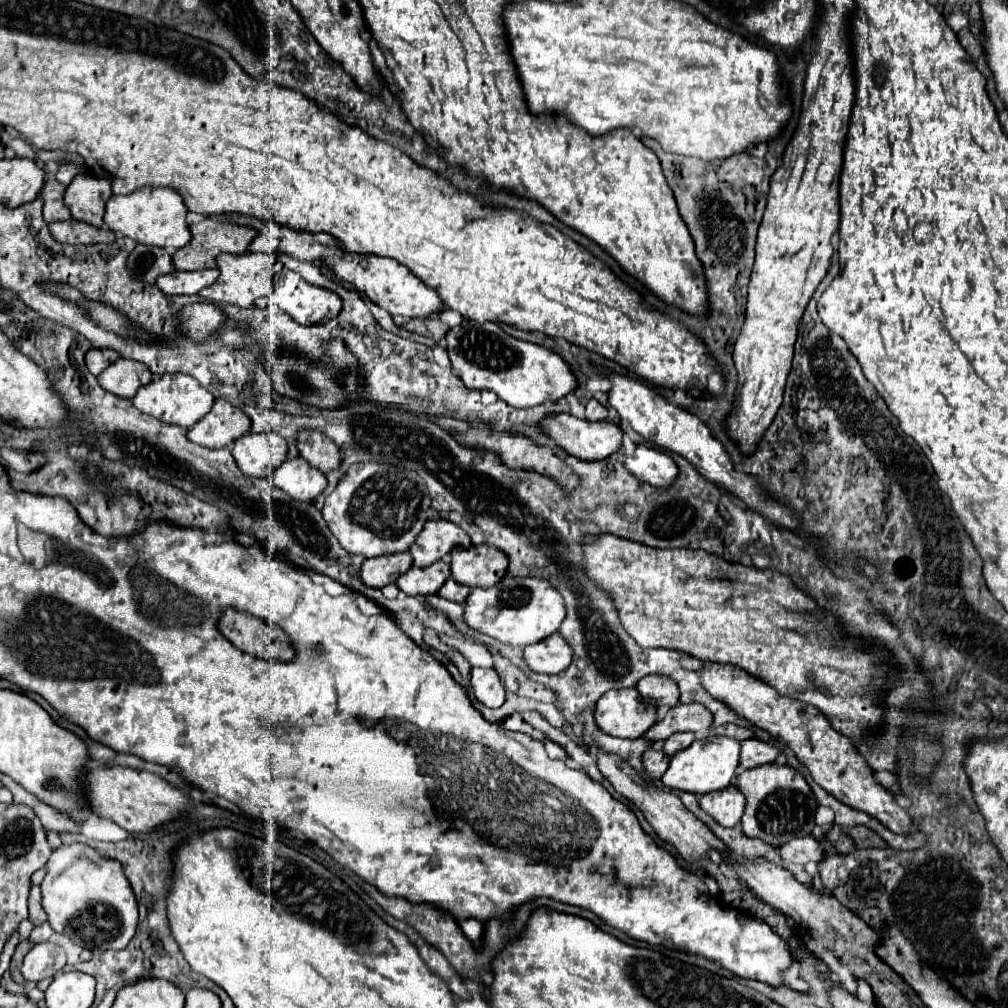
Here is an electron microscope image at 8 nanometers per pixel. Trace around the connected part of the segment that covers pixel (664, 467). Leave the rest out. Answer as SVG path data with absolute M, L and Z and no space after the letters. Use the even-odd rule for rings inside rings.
M636 445L634 455L626 457L624 465L632 475L636 475L636 479L654 487L668 487L678 475L678 467L672 457L648 445Z

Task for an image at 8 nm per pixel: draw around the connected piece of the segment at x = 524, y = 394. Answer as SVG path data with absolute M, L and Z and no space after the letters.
M464 319L446 333L452 369L468 389L494 391L512 407L534 407L546 399L556 401L576 389L576 377L554 351L510 337L498 323L472 323Z

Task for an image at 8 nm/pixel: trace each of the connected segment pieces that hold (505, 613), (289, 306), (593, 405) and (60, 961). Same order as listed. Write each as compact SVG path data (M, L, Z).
M506 577L490 589L472 589L464 603L464 621L470 629L506 645L526 647L558 631L566 617L562 595L540 577Z
M294 275L294 281L292 281L292 277L288 277L288 279L284 277L284 283L272 295L272 303L278 305L284 313L288 313L300 325L322 323L328 317L336 317L340 313L340 309L342 309L342 301L340 301L340 297L336 293L314 287L314 285L306 283L302 277L296 279L296 275Z
M590 399L586 405L586 419L588 421L602 421L608 417L608 409L600 405L596 399Z
M44 941L34 945L22 963L22 975L26 981L36 983L44 977L54 977L66 965L66 953L62 947Z

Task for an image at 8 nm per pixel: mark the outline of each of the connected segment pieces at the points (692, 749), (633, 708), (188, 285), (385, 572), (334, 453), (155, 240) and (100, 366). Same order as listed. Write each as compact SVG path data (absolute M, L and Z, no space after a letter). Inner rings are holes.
M710 737L710 739L696 739L690 747L676 753L670 759L666 773L662 775L662 783L670 789L680 789L696 795L704 795L710 791L726 789L736 773L740 757L740 743L728 737Z
M616 689L608 691L594 711L596 725L622 739L638 739L656 723L656 709L644 703L636 689Z
M218 269L206 271L172 271L168 275L160 275L156 285L166 295L194 295L200 289L212 285L218 277Z
M408 553L380 555L380 559L366 559L362 563L360 577L368 587L384 587L396 583L396 579L412 567L412 557Z
M306 429L300 433L298 451L300 457L304 457L312 467L316 467L322 473L330 473L342 463L342 455L336 443L314 429Z
M142 187L132 195L114 195L106 203L104 225L116 235L124 235L142 245L156 245L168 251L176 251L190 241L190 229L186 225L188 209L182 197L174 189L166 187Z
M90 349L86 353L86 367L92 375L100 375L108 365L112 365L120 355L112 349Z

